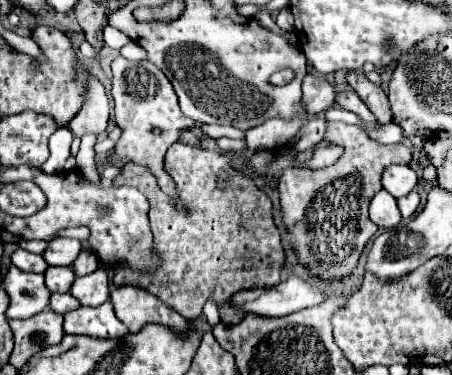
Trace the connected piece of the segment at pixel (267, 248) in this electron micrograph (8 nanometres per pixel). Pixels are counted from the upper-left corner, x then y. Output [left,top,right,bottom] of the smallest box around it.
[112,143,284,321]

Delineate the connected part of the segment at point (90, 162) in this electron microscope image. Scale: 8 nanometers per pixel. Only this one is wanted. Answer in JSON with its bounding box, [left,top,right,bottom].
[76,133,100,183]

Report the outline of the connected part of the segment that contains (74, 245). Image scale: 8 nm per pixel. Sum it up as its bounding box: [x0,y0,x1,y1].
[42,239,82,265]

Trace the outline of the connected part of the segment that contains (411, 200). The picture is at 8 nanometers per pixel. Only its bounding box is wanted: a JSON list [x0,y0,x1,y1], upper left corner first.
[398,191,420,219]

